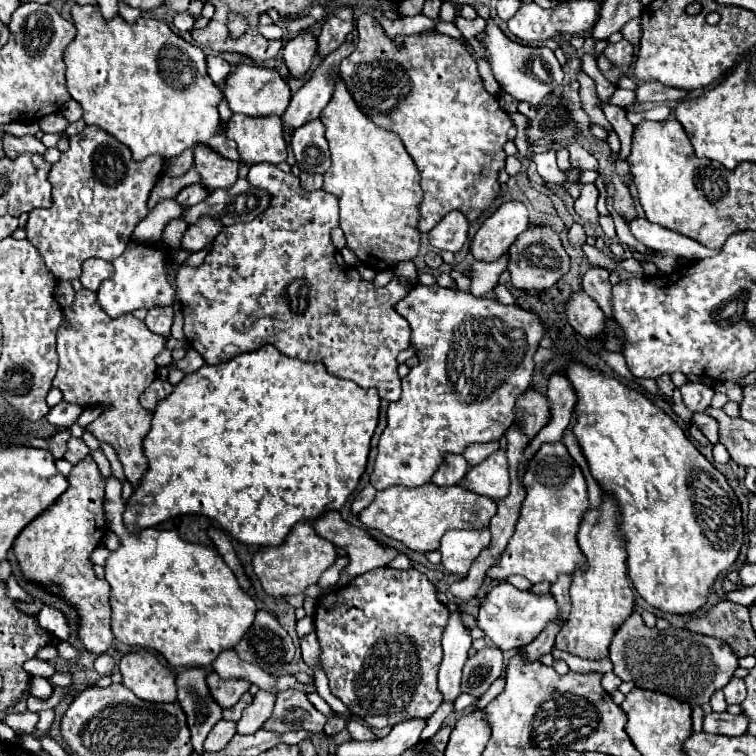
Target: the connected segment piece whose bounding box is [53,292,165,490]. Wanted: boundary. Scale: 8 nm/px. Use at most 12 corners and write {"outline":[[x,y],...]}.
{"outline":[[77,292],[57,330],[53,386],[103,406],[87,430],[135,490],[147,470],[165,338]]}

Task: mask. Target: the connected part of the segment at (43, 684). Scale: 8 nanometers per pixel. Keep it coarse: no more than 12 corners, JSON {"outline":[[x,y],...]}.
{"outline":[[45,678],[31,680],[29,694],[39,700],[49,700],[53,688]]}

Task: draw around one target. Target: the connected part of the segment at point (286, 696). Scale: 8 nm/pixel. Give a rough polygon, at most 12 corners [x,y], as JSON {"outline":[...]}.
{"outline":[[305,692],[277,694],[263,728],[323,732],[327,716]]}

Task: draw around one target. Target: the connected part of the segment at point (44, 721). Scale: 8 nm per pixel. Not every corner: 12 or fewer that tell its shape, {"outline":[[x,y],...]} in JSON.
{"outline":[[39,712],[39,722],[31,732],[35,740],[49,736],[55,712]]}

